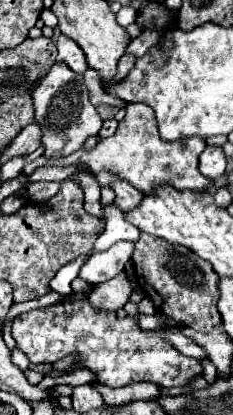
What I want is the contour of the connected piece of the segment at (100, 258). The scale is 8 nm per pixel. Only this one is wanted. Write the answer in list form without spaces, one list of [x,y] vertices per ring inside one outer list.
[[[120,241],[118,245],[114,245],[114,247],[106,249],[106,251],[94,253],[80,267],[78,277],[82,277],[84,281],[88,281],[92,285],[104,283],[104,281],[116,277],[124,269],[126,261],[132,257],[132,251],[134,251],[134,243]]]

